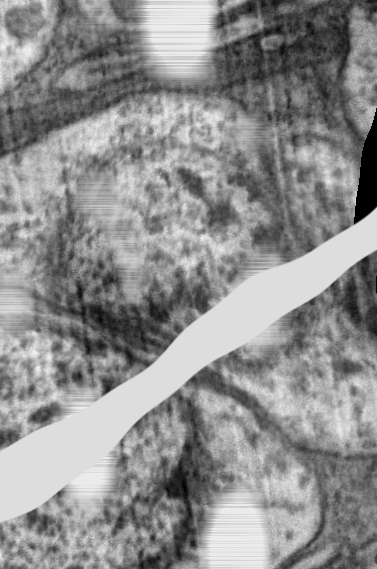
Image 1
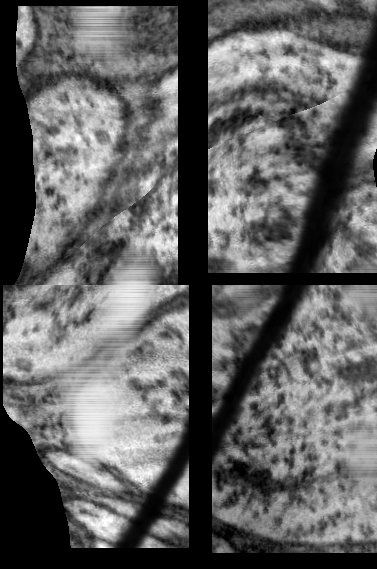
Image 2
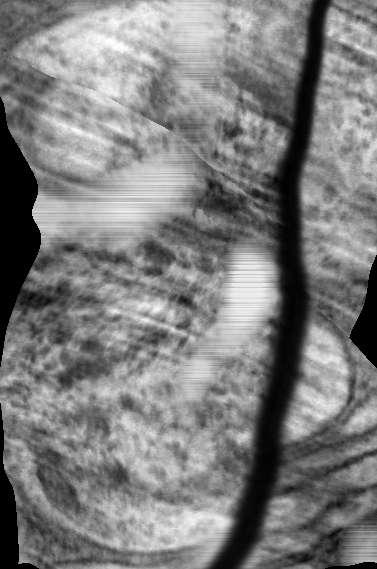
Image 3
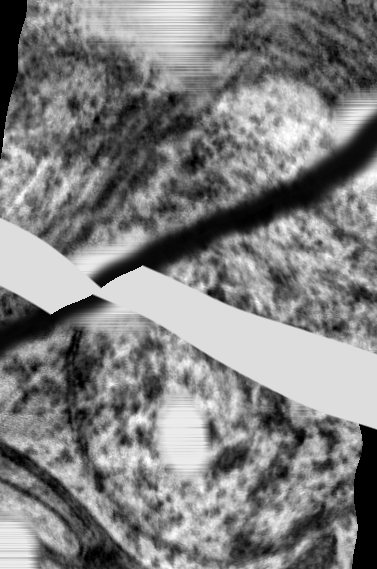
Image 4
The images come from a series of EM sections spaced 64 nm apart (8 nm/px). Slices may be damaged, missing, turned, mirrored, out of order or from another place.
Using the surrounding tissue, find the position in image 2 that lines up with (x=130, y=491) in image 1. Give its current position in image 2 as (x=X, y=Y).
(x=258, y=399)

